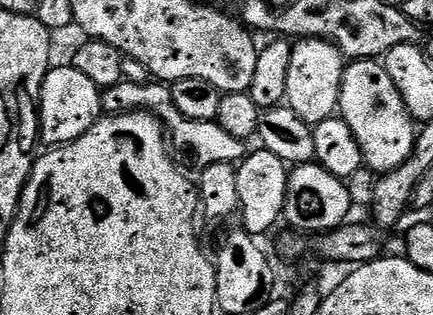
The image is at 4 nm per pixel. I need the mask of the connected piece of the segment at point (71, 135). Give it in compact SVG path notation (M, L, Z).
M71 64L53 65L40 86L38 99L39 137L42 139L43 145L48 148L55 148L81 138L102 117L101 93L100 87L94 84L94 80L82 76L82 72L75 70Z

